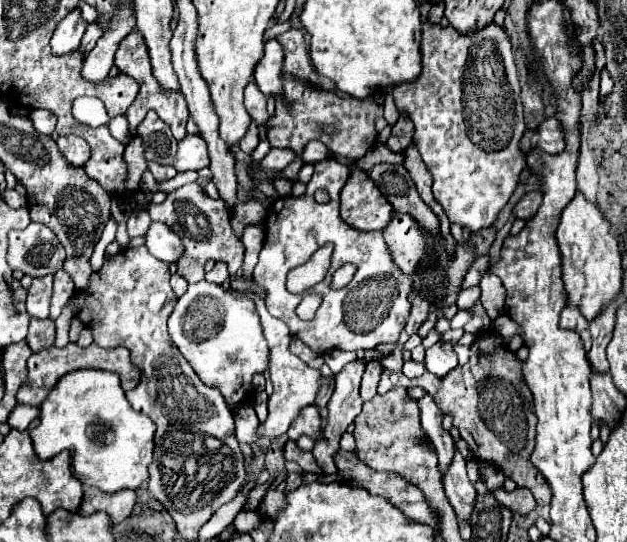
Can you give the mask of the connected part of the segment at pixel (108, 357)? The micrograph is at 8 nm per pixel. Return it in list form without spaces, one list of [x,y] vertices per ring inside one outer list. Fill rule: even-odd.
[[[68,342],[64,348],[50,346],[50,348],[44,348],[42,352],[36,352],[36,354],[30,356],[30,362],[28,362],[28,384],[18,390],[18,402],[20,404],[34,404],[34,406],[42,404],[46,400],[46,396],[52,392],[52,388],[56,386],[56,382],[64,374],[80,370],[80,368],[110,370],[110,372],[120,374],[122,376],[122,388],[126,392],[134,390],[140,384],[140,368],[136,368],[130,362],[130,352],[124,346],[118,346],[118,348],[100,348],[98,344],[90,344],[88,348],[80,348],[78,344]]]

